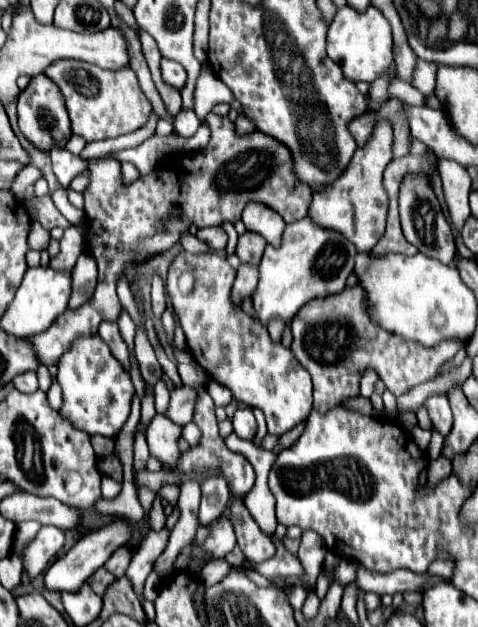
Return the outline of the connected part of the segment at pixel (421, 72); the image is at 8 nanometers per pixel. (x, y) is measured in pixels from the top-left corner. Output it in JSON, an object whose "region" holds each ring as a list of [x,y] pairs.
{"region":[[[417,59],[411,85],[423,95],[433,95],[435,93],[435,73],[437,73],[437,63],[427,63],[427,61]]]}

